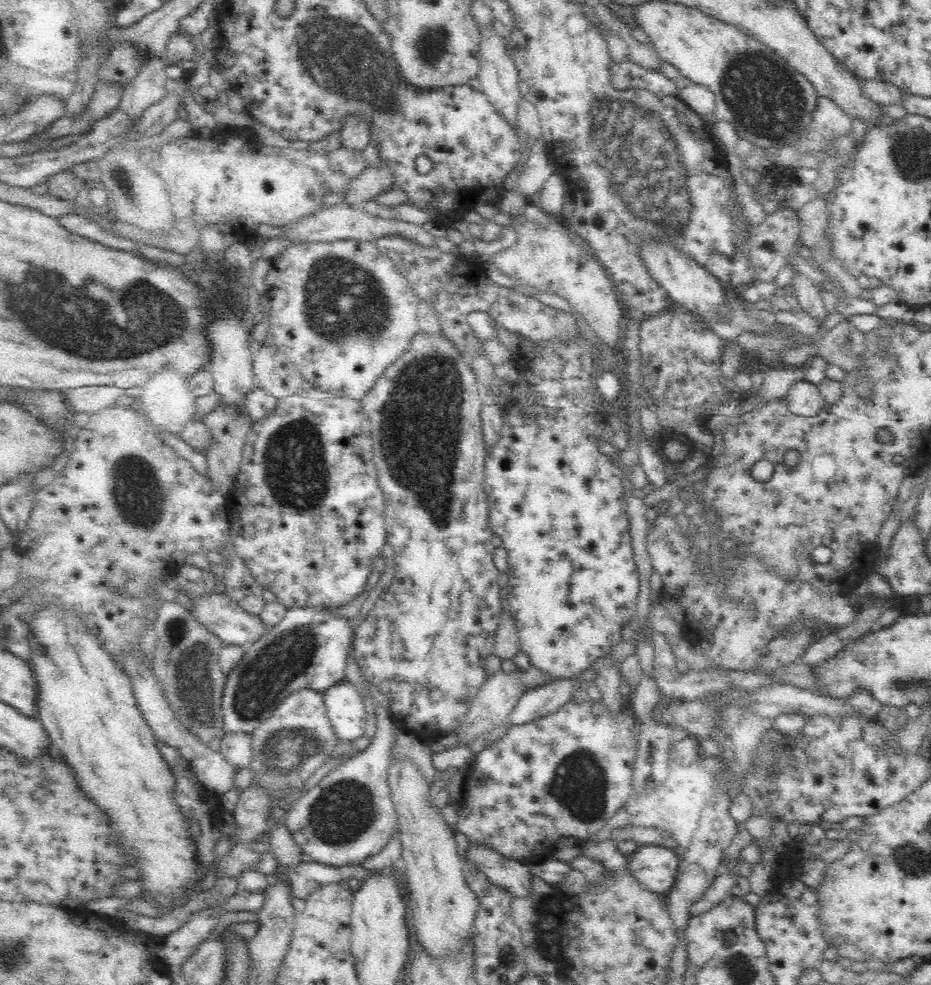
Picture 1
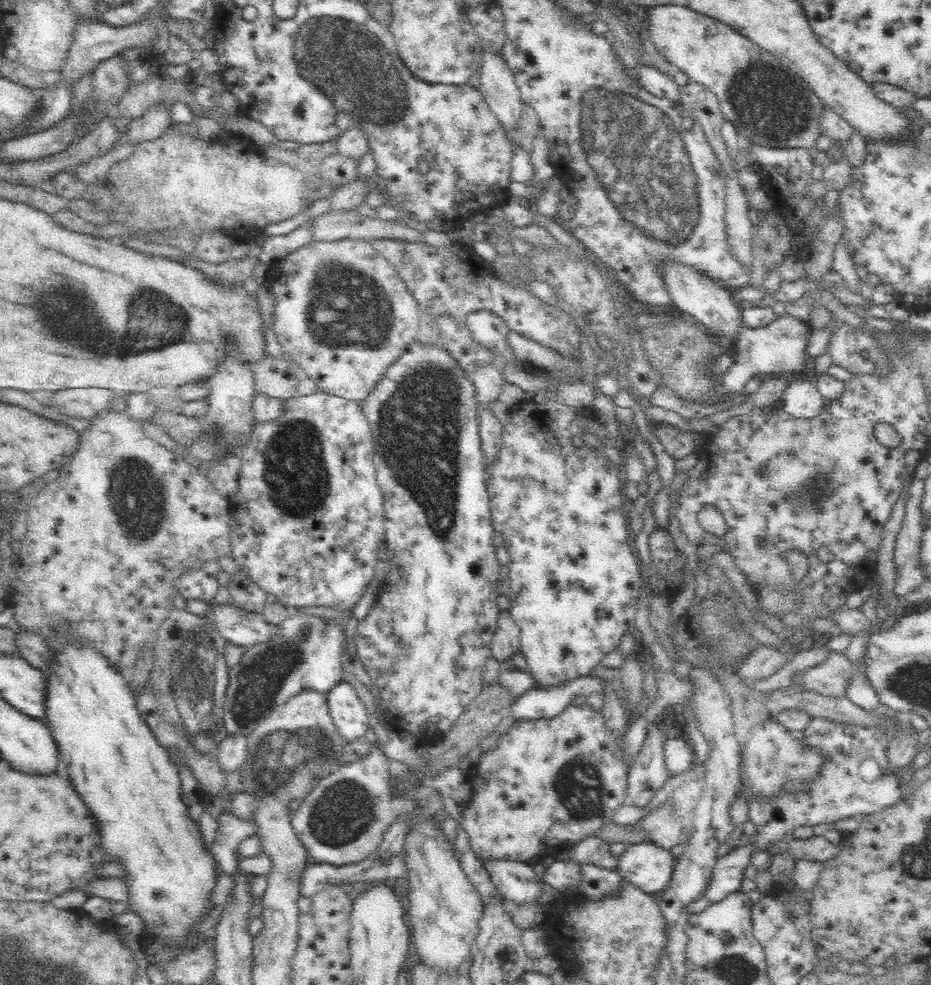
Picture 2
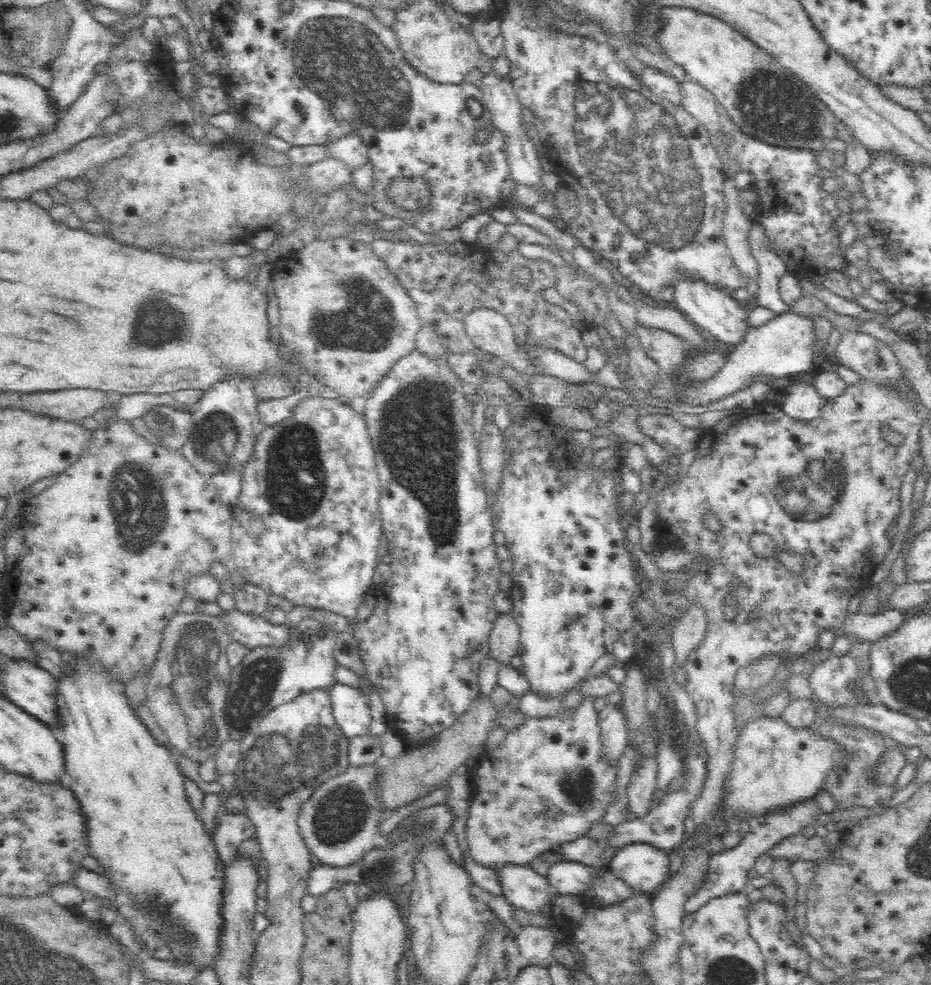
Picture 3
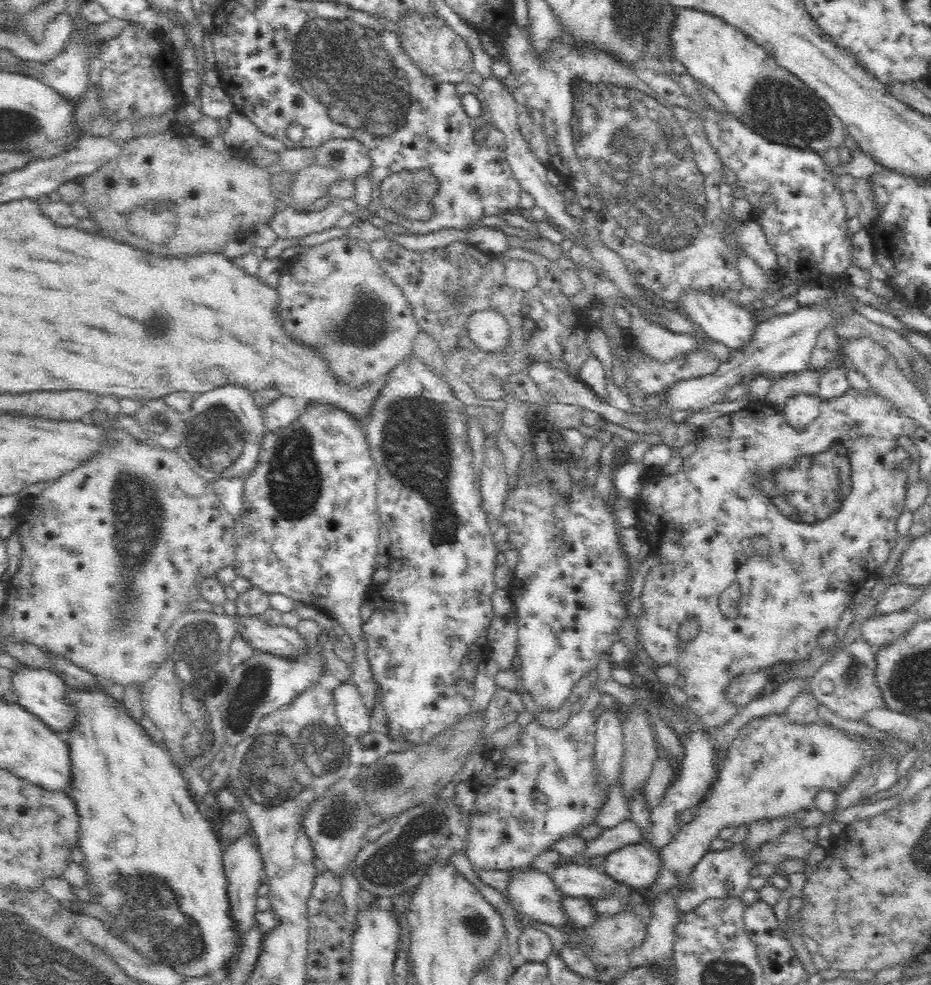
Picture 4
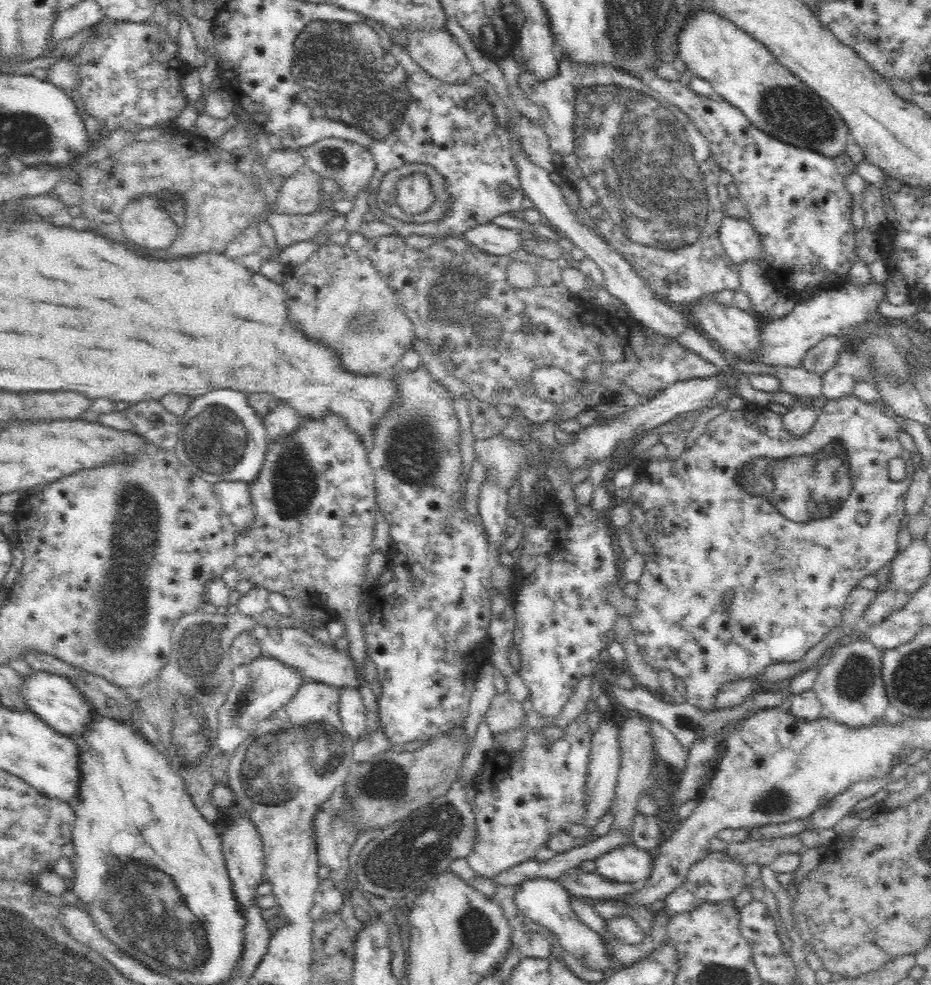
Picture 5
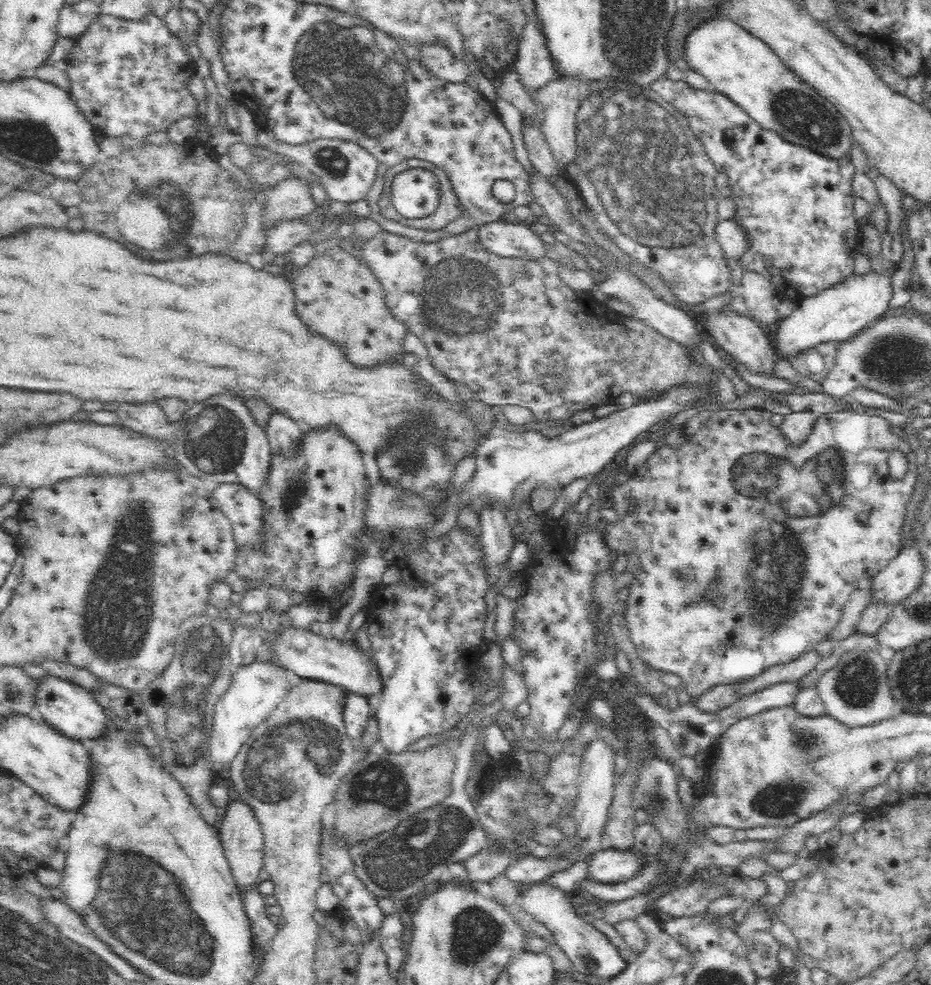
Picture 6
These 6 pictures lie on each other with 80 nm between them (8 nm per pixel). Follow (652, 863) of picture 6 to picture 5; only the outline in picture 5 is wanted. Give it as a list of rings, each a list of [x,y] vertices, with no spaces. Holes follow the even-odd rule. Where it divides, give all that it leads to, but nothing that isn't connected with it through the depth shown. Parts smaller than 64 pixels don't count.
[[[579,867],[560,872],[556,880],[566,889],[569,896],[600,900],[624,897],[627,893],[634,893],[638,887],[637,884],[610,880],[598,871],[584,872]]]

